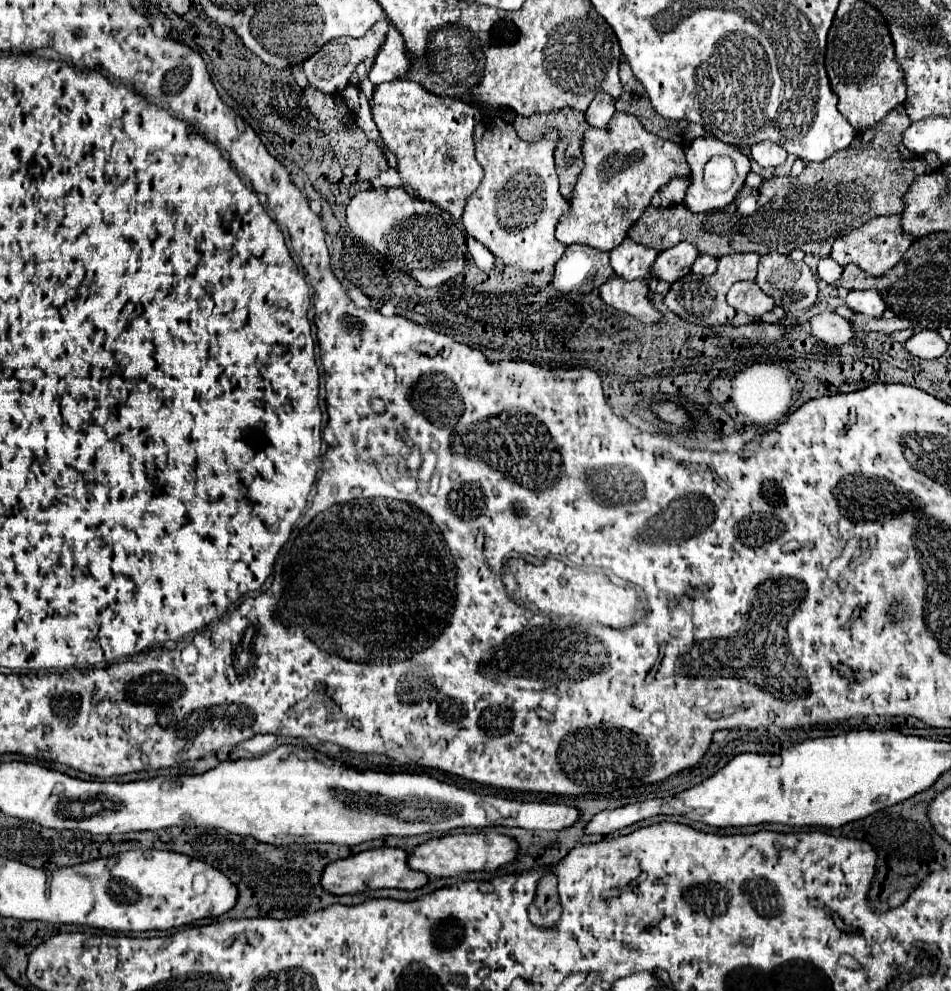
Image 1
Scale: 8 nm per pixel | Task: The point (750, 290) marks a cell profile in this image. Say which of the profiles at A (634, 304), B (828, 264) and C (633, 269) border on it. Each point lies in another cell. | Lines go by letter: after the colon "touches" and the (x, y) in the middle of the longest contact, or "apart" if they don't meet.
A: apart
B: apart
C: apart

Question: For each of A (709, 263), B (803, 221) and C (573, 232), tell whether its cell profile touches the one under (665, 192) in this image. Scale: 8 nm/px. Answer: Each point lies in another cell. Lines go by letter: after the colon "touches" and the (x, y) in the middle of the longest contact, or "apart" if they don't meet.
A: apart
B: touches (665, 207)
C: touches (666, 184)

